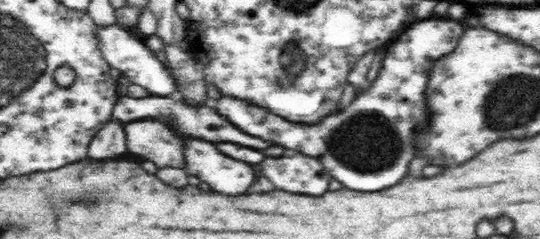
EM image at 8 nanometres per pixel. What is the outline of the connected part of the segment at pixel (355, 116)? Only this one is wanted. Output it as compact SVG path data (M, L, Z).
M425 20L425 22L413 23L411 27L400 33L387 46L389 52L385 56L383 70L378 78L371 84L366 86L365 92L359 94L353 104L343 110L337 116L329 116L325 118L321 124L317 126L307 126L307 124L293 124L285 118L275 116L273 112L265 110L265 108L257 108L257 106L249 106L249 104L241 104L241 100L229 100L223 98L221 100L211 100L215 105L218 114L229 118L235 126L239 126L243 132L249 132L251 136L261 136L265 140L271 140L279 146L285 148L293 148L299 150L307 156L319 158L323 162L323 166L329 170L329 174L333 178L337 178L339 182L343 182L347 188L351 190L361 190L361 192L375 192L375 190L383 190L391 184L397 184L409 166L409 160L416 156L414 144L412 143L412 130L426 121L426 102L424 92L429 78L429 70L433 68L433 62L439 60L445 54L457 47L459 39L463 34L463 26L455 20Z

